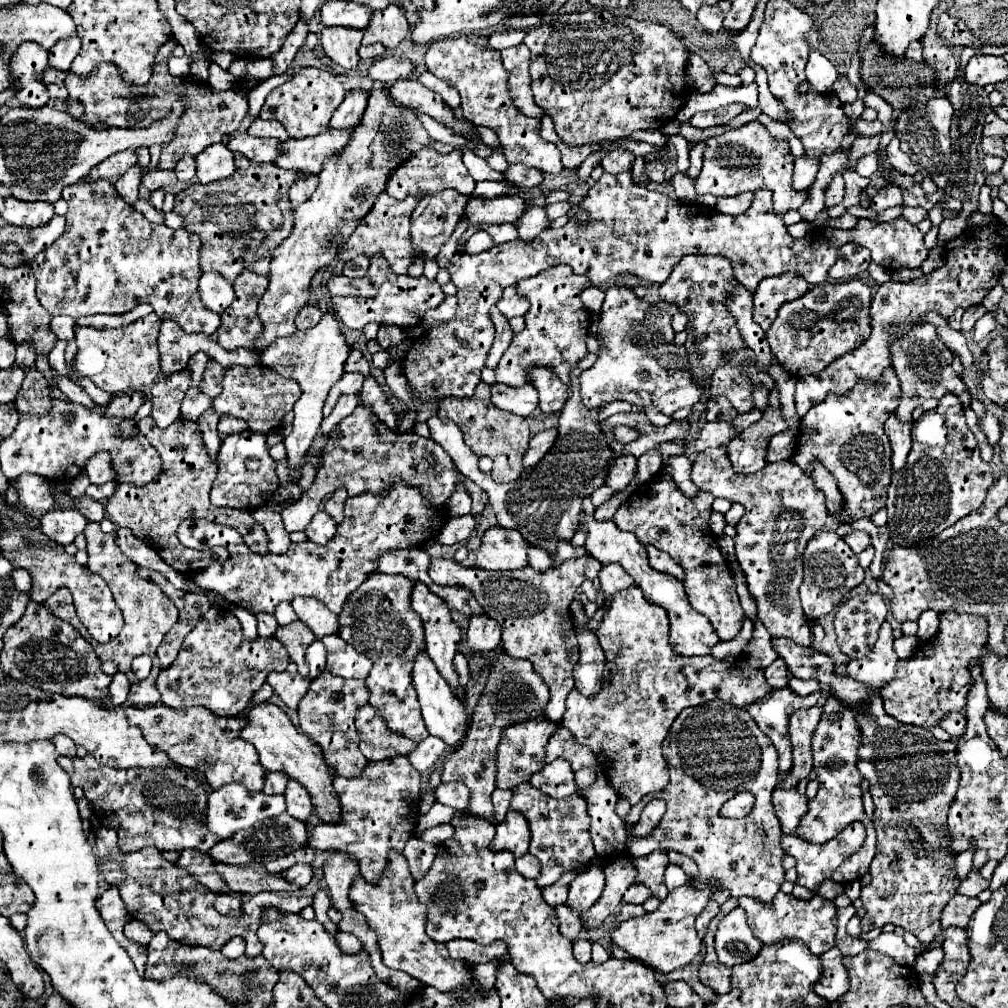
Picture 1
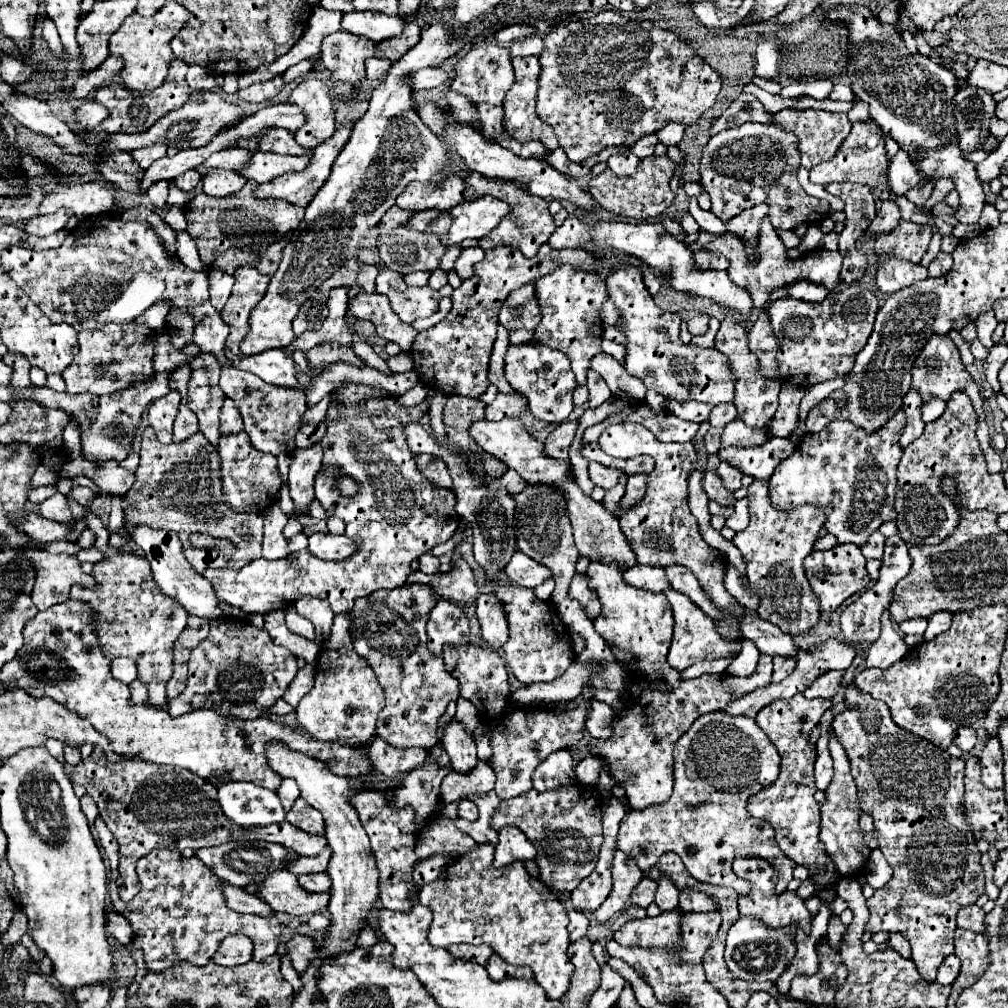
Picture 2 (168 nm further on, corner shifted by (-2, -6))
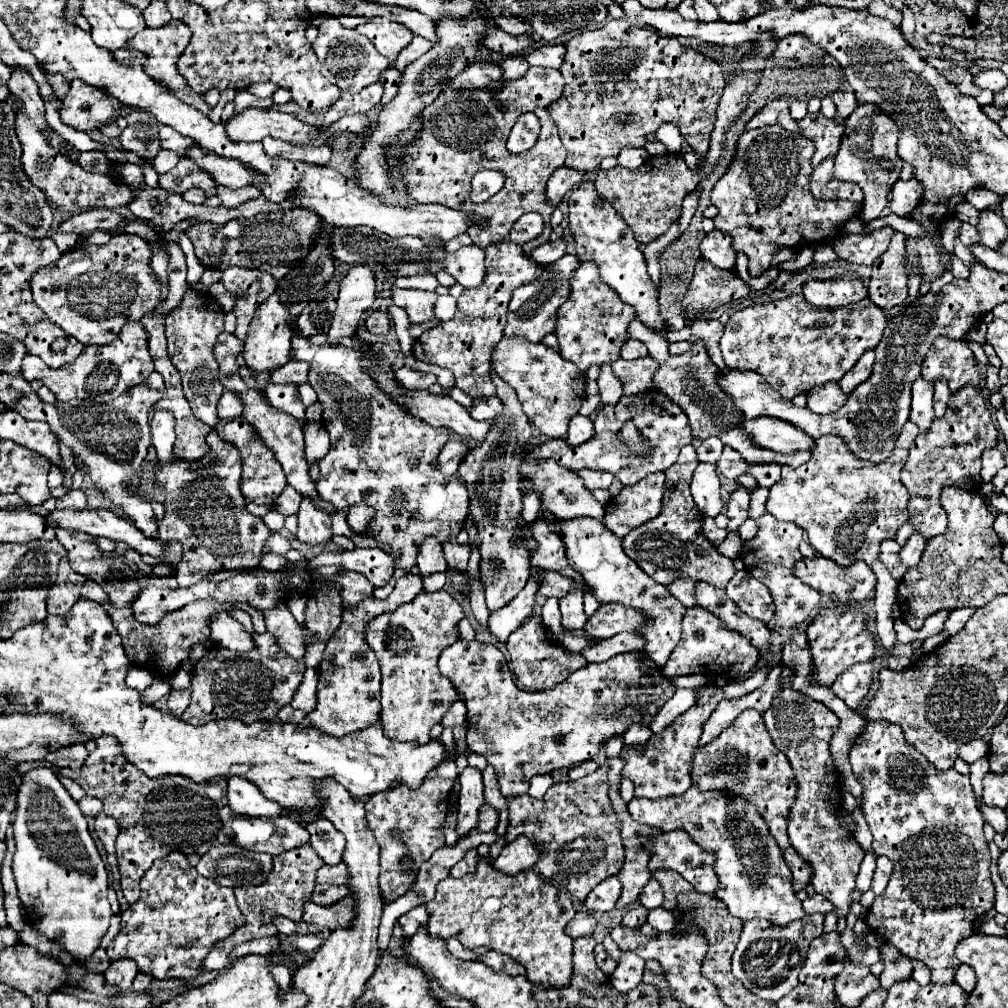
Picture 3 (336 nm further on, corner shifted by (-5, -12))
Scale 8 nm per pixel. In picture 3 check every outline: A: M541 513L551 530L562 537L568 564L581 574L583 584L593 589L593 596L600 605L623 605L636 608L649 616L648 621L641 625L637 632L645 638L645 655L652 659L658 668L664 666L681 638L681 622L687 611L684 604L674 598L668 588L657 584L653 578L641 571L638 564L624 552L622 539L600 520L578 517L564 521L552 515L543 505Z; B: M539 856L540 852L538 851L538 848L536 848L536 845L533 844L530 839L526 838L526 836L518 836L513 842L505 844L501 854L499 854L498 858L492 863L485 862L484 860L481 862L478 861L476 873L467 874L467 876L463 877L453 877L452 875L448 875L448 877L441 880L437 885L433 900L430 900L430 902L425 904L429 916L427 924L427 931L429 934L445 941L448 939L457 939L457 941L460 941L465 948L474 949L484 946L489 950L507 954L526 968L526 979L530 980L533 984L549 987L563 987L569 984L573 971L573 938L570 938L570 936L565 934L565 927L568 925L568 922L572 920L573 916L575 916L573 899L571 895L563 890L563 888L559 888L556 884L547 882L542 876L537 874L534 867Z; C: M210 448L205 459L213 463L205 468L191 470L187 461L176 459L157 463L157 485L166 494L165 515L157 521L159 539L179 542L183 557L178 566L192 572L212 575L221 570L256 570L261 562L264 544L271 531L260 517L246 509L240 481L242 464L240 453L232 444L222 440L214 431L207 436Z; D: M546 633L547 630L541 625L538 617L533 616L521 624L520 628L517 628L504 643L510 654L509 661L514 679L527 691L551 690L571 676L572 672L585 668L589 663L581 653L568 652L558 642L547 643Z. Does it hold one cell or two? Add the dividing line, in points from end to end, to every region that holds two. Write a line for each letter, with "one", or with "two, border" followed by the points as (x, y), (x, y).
A: one
B: two, border (492, 862), (497, 870), (509, 874), (533, 868)
C: one
D: one

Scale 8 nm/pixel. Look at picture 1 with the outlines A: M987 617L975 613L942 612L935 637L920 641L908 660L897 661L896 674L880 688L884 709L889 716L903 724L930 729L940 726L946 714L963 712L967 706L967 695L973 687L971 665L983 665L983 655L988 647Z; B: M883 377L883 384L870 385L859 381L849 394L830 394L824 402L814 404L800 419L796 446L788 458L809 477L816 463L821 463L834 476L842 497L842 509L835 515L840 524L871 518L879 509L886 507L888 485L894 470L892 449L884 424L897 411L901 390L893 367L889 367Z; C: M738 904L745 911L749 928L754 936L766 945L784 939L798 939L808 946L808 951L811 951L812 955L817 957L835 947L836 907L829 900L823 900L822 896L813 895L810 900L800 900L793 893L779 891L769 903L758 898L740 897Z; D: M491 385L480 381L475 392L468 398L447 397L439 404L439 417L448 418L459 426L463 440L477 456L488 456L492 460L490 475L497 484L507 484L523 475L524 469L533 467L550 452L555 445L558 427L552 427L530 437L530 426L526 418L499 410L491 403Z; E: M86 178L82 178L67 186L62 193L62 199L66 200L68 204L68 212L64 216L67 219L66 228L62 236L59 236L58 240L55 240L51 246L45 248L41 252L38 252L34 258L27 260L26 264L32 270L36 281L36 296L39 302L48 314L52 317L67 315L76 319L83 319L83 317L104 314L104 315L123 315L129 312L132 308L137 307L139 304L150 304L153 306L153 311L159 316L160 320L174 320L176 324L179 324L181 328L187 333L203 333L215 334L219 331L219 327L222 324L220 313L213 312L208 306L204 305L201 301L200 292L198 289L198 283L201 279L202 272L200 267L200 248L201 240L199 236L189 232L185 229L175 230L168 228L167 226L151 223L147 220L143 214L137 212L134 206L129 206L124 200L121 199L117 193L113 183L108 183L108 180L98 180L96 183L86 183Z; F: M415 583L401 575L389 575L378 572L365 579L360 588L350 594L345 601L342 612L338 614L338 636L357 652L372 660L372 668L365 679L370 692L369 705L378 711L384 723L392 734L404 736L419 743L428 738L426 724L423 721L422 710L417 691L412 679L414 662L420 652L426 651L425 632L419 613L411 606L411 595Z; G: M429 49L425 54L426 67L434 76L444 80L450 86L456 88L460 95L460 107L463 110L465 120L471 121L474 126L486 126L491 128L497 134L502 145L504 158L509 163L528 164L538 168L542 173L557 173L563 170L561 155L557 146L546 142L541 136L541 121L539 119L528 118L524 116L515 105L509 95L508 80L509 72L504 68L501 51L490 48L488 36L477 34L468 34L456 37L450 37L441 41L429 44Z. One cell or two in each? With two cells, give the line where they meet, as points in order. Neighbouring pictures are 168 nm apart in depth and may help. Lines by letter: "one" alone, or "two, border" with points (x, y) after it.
A: one
B: one
C: one
D: two, border (530, 437), (527, 451), (521, 463), (524, 468)
E: one
F: one
G: one

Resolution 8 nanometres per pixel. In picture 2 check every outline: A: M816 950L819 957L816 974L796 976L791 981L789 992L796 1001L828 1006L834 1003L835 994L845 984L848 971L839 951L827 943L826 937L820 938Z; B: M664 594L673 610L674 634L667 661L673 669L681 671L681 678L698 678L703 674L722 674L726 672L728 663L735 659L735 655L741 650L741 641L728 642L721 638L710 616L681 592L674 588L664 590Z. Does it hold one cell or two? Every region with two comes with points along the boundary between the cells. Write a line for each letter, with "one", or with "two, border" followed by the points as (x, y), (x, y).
A: one
B: two, border (734, 655), (729, 654), (716, 659), (698, 661), (681, 671)

